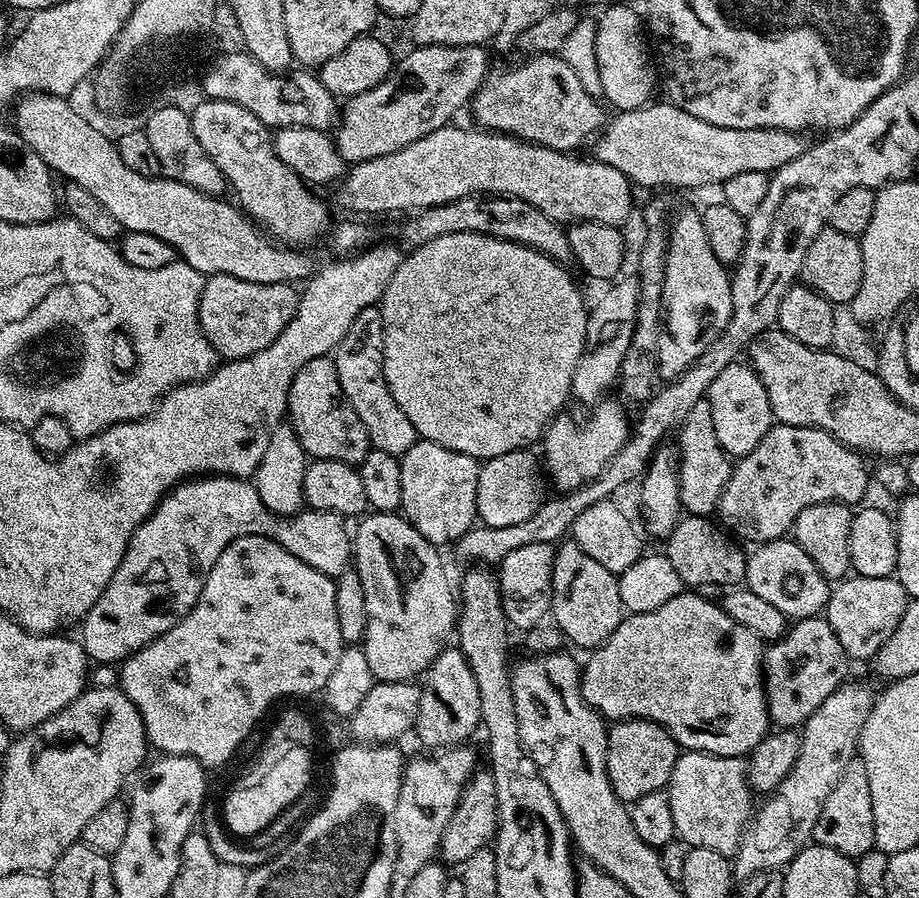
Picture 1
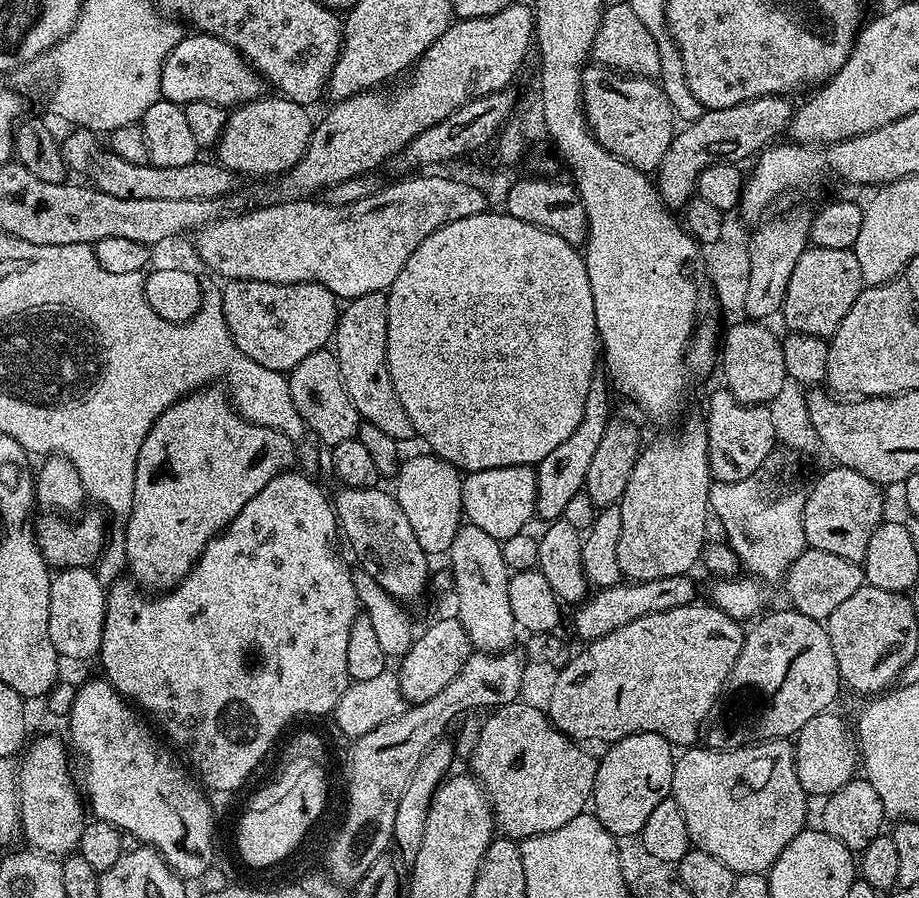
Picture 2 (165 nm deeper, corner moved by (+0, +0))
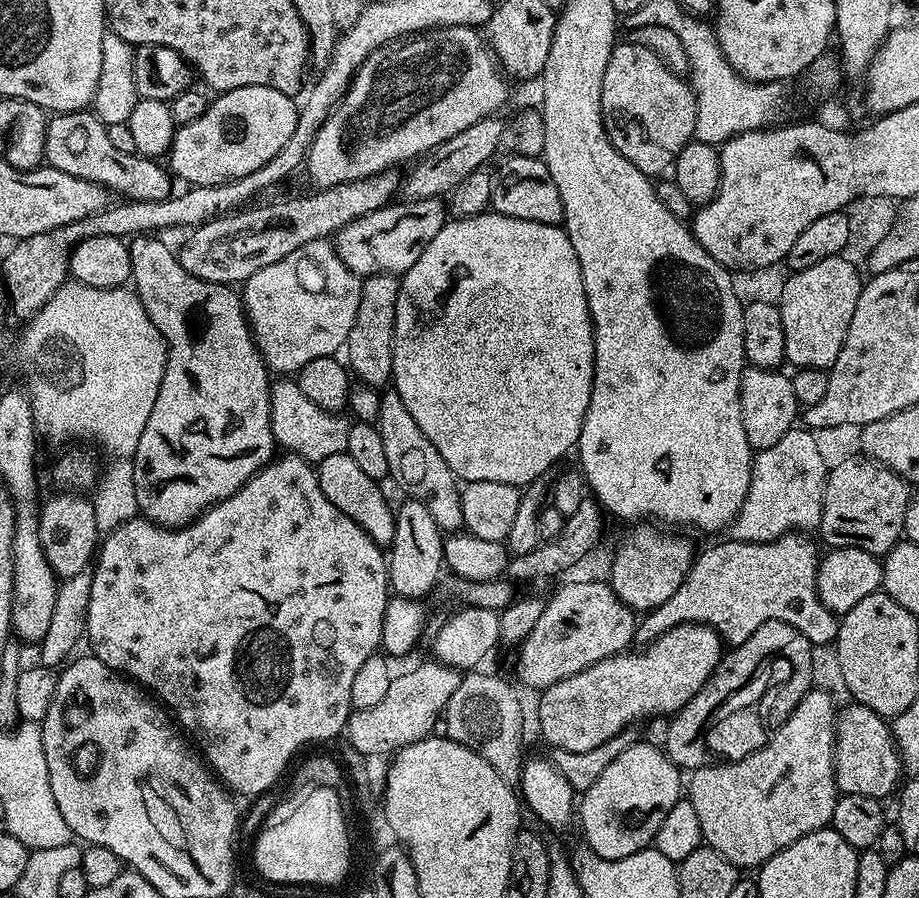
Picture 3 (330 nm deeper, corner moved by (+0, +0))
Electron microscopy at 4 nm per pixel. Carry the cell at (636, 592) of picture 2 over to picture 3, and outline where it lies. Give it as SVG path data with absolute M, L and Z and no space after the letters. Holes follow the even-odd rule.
M572 580L564 584L553 596L547 597L547 604L534 630L519 645L520 657L516 660L516 668L520 671L519 683L528 688L543 690L554 686L554 682L562 682L562 678L570 678L570 674L578 674L594 662L602 662L602 658L616 656L629 647L628 643L636 640L637 613L627 608L612 589L611 583L600 580Z

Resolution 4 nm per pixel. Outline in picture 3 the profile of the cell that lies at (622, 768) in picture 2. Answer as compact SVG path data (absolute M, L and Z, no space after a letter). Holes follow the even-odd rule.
M637 742L632 744L626 750L622 750L622 754L618 754L618 758L614 758L614 762L610 762L610 766L606 766L606 770L602 770L602 774L598 774L598 782L594 782L594 786L590 786L582 793L578 800L578 824L580 820L580 828L582 839L585 844L589 844L594 850L594 854L598 854L607 860L617 860L618 858L626 858L630 854L642 851L643 848L649 847L655 841L658 826L662 826L662 818L666 818L666 814L670 814L670 810L682 799L682 772L677 768L676 764L664 753L663 747L659 743L643 744Z

